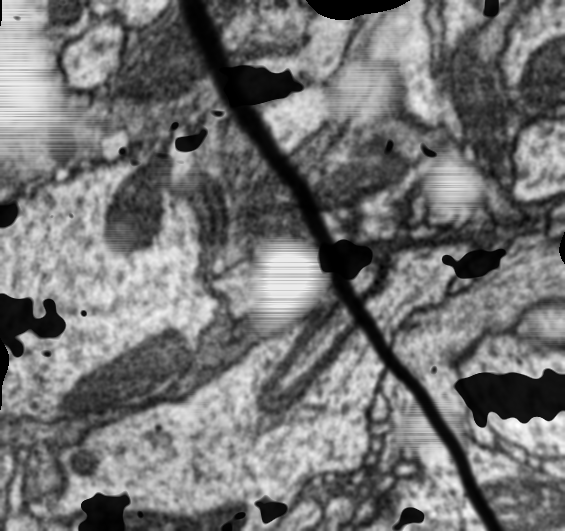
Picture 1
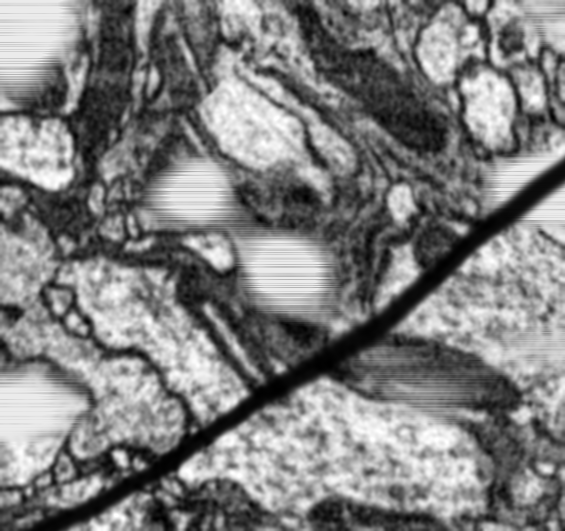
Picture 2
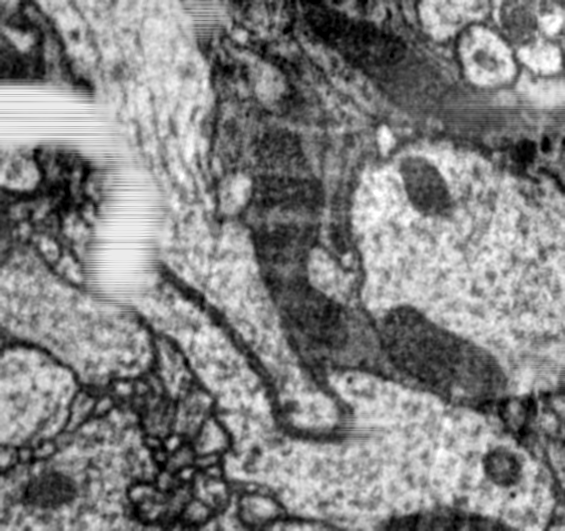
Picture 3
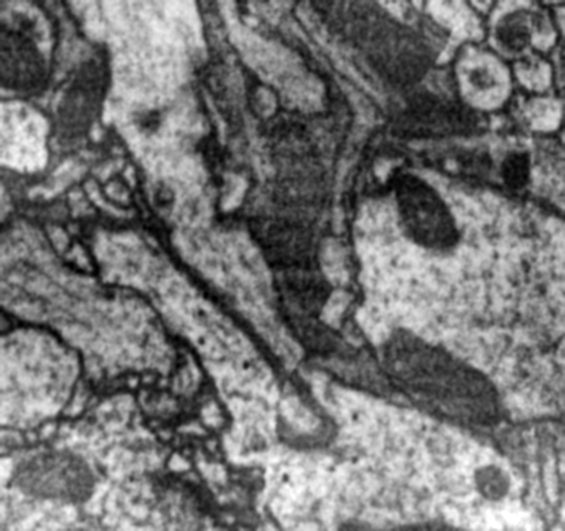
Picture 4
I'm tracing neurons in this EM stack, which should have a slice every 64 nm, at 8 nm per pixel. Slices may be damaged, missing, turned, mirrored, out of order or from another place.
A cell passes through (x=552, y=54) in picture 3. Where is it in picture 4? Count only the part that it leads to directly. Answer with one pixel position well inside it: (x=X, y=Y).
(x=534, y=77)

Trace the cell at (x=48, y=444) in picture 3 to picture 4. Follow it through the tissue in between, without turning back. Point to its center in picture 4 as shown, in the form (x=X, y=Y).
(x=47, y=430)

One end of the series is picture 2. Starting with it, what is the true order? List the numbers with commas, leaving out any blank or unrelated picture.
2, 1, 4, 3

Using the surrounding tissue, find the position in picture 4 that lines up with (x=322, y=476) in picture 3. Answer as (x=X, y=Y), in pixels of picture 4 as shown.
(x=315, y=493)

